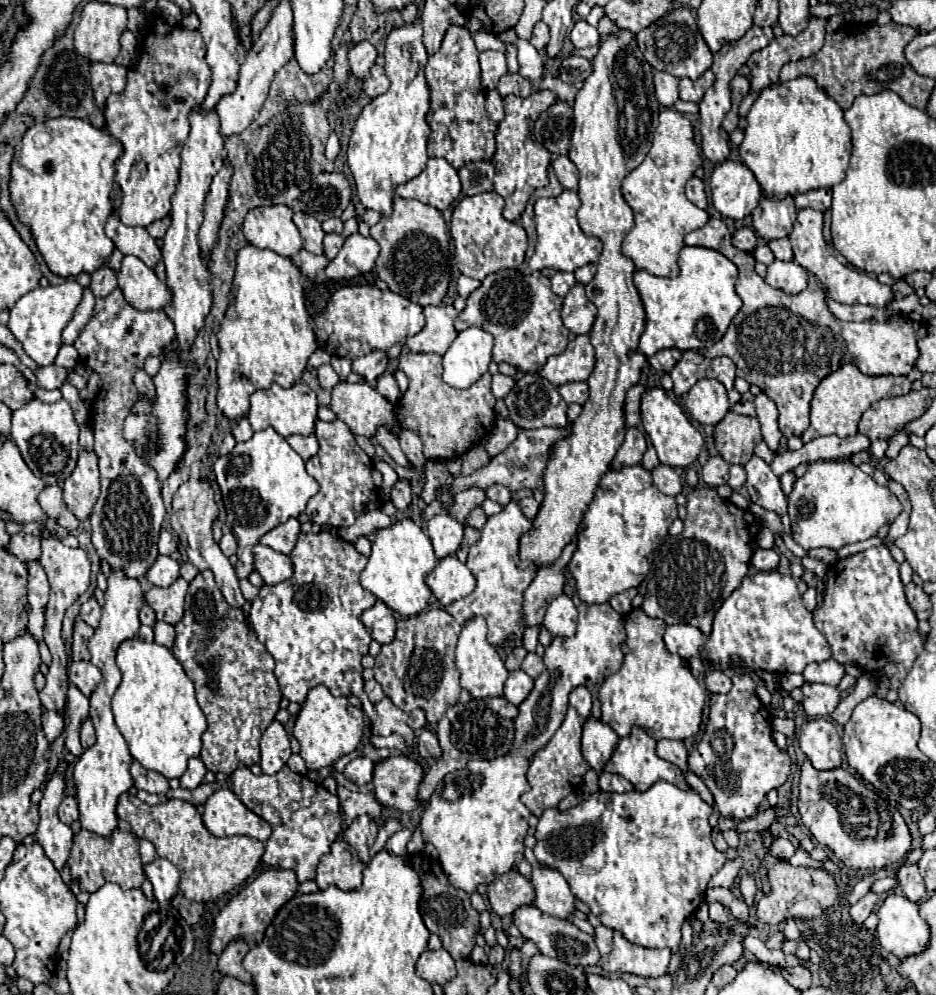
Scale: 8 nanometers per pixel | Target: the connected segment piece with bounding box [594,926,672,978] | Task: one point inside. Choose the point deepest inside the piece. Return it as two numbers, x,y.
616,954

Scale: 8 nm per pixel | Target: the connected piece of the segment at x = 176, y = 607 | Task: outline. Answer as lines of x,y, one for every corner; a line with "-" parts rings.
178,578
168,588
150,588
146,592
148,606
156,612
156,618
168,624
176,624
184,614
184,596
188,592
188,582
184,578

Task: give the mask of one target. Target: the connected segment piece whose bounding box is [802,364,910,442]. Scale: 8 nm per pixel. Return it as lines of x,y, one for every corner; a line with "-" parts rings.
844,364
830,376
826,376
812,398
812,408
810,408
810,428
802,434
802,442
810,442
818,436
826,434
836,434
840,438
854,436
858,430
858,422
862,412
876,400
908,394
910,392
910,380
904,376
866,376
862,374
854,364

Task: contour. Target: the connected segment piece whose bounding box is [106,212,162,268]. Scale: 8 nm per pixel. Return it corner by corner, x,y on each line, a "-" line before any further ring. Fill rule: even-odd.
112,212
110,218
108,218
106,236
114,242
114,246
122,254
138,256
150,268
154,268
158,264
158,260
162,258
162,252
156,246
156,240
146,232
146,228
142,228
142,226
126,226
118,218
118,212

